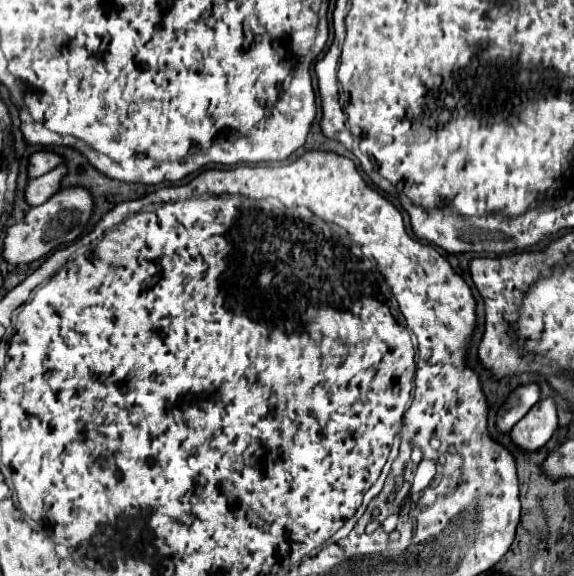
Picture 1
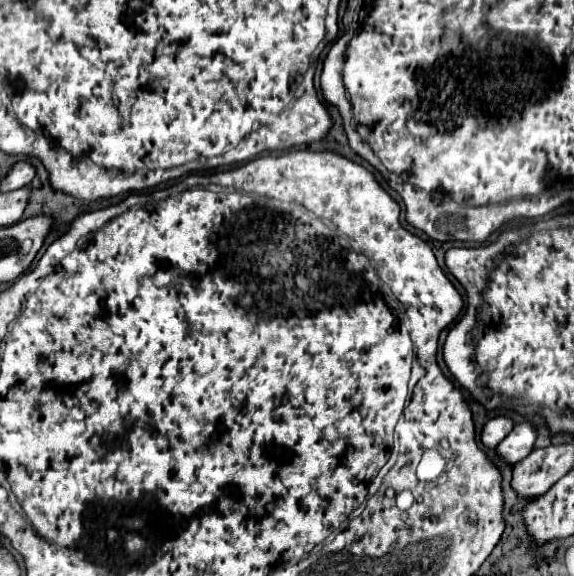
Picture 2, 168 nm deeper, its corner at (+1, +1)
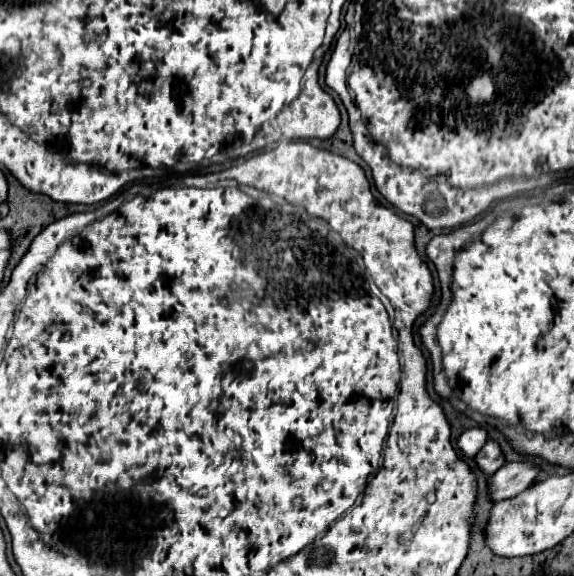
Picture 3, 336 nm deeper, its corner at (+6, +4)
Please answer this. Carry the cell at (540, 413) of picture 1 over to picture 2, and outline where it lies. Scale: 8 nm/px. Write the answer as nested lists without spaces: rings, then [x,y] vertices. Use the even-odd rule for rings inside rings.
[[[526,420],[526,422],[520,422],[518,426],[514,426],[514,430],[498,444],[496,450],[504,460],[508,460],[510,464],[516,464],[534,450],[536,438],[538,438],[536,424]]]

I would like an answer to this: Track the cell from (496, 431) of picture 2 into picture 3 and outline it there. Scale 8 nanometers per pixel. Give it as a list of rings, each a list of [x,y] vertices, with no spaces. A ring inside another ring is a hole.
[[[475,427],[461,433],[461,437],[457,439],[457,447],[465,457],[473,459],[479,453],[479,449],[485,445],[485,441],[487,441],[487,431],[481,427]]]

